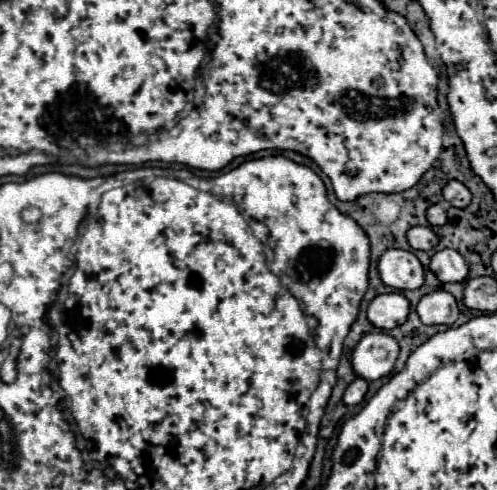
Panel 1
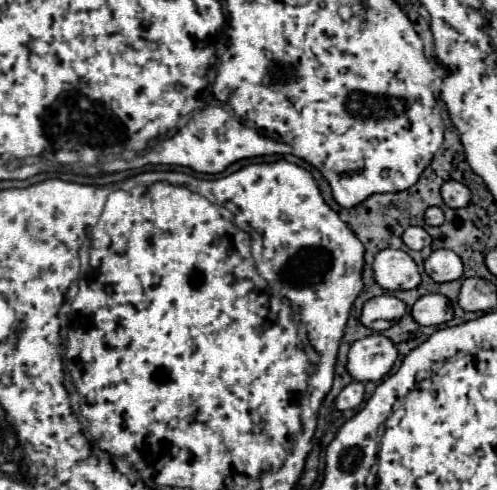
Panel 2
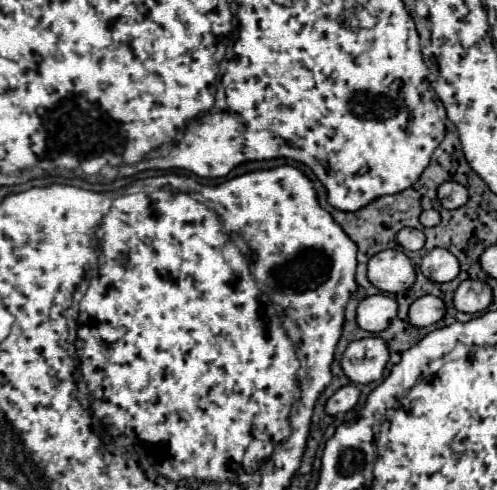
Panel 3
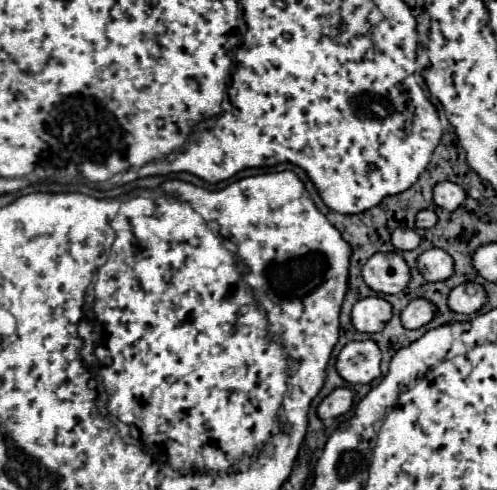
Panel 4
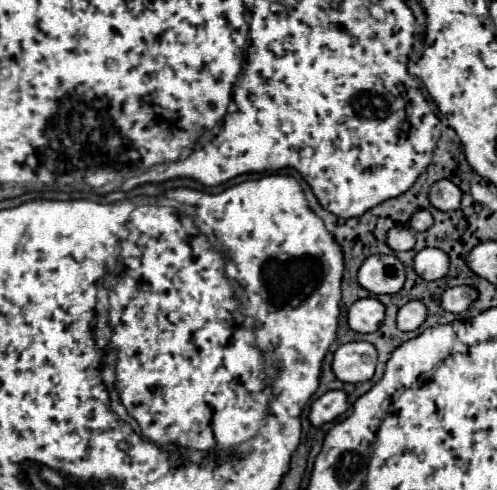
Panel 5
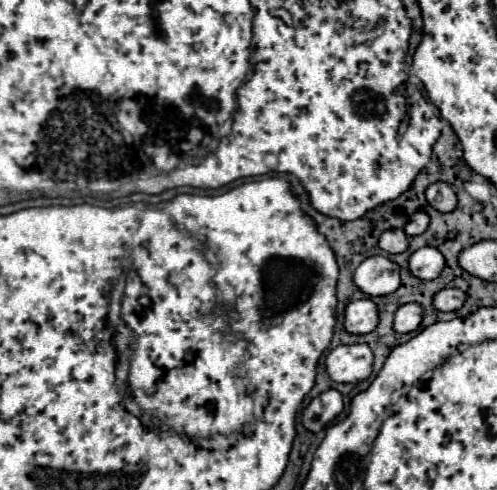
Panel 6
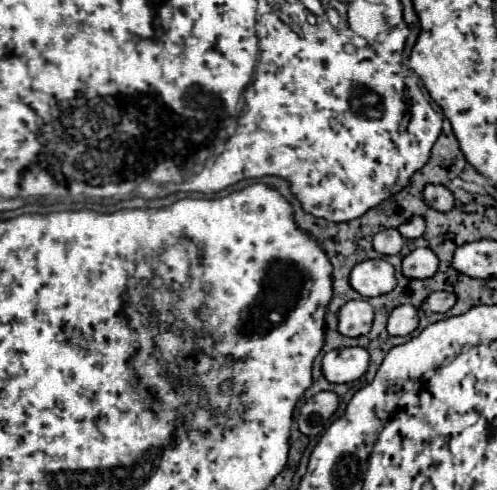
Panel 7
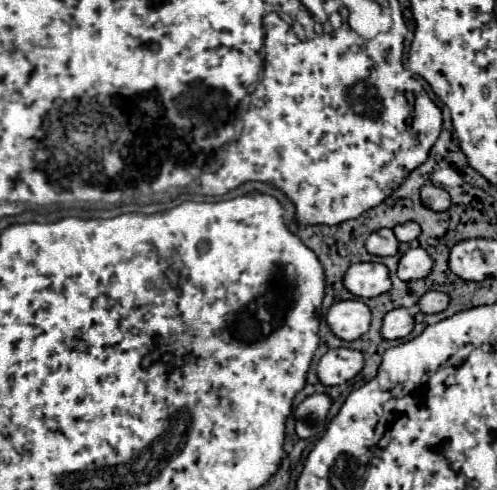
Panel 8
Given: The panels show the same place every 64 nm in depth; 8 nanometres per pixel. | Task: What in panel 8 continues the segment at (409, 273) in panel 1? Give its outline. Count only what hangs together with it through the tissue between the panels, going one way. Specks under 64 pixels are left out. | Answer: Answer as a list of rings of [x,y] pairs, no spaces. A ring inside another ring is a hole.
[[[376,262],[352,264],[346,270],[342,284],[348,292],[352,292],[354,296],[360,296],[360,298],[374,298],[378,294],[388,292],[392,286],[388,268],[384,264],[376,264]]]

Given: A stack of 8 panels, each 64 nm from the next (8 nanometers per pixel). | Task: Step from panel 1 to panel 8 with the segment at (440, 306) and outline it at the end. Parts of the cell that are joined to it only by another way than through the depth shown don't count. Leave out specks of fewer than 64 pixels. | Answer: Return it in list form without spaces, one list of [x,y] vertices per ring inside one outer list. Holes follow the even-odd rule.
[[[396,308],[396,310],[390,310],[384,316],[382,338],[386,338],[386,340],[398,340],[398,338],[408,336],[412,328],[414,328],[414,320],[406,312],[406,308]]]

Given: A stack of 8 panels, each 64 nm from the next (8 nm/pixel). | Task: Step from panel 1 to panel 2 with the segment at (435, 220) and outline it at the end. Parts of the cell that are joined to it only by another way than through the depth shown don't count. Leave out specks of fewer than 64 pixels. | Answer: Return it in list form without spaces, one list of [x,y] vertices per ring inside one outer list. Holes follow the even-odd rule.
[[[428,208],[424,212],[424,220],[428,226],[440,226],[444,222],[444,214],[440,208]]]

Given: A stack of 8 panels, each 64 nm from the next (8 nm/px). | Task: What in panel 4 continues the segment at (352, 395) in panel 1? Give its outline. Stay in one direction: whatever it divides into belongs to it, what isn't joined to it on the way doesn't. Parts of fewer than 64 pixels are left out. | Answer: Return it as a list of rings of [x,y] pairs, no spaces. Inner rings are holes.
[[[336,388],[318,404],[316,414],[320,420],[328,420],[328,418],[336,418],[336,416],[348,412],[350,406],[352,406],[352,390]]]

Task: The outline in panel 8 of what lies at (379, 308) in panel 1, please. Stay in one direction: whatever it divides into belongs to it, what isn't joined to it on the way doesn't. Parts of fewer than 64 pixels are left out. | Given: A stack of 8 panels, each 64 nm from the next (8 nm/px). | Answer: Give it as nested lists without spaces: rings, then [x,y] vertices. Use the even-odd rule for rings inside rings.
[[[360,300],[336,302],[330,306],[326,322],[334,336],[338,336],[340,340],[358,340],[368,332],[370,308]]]

